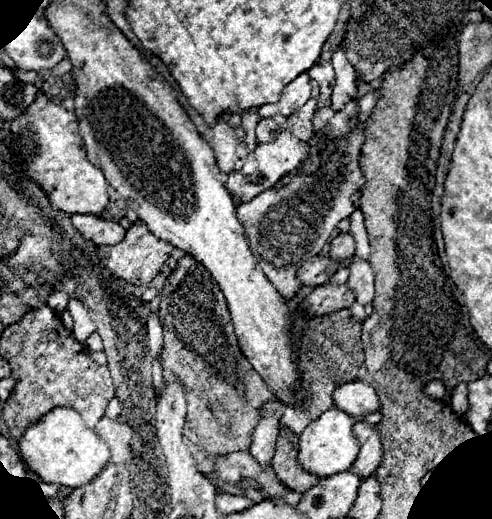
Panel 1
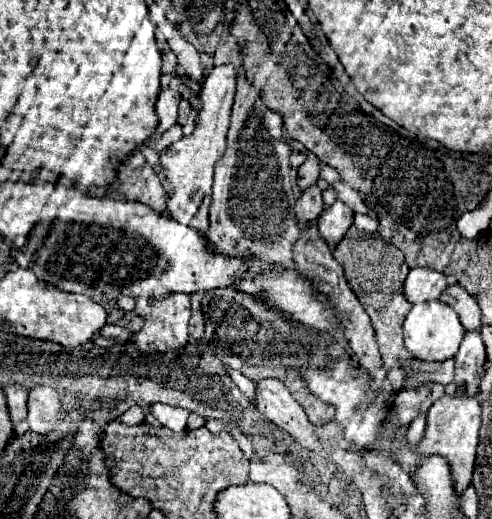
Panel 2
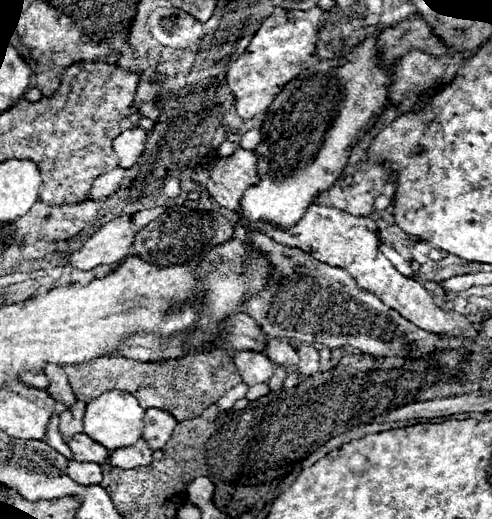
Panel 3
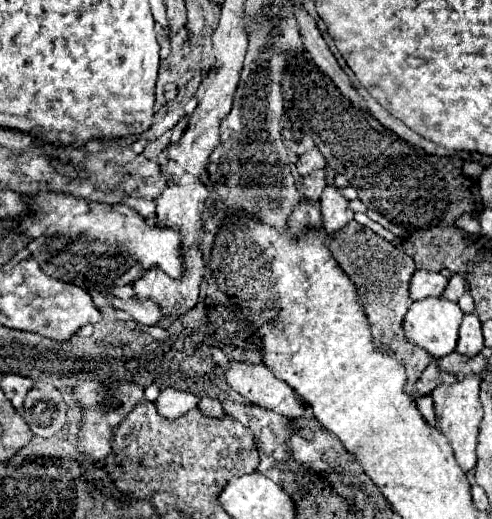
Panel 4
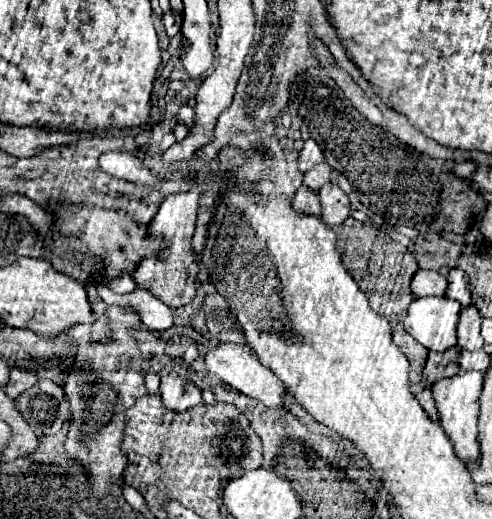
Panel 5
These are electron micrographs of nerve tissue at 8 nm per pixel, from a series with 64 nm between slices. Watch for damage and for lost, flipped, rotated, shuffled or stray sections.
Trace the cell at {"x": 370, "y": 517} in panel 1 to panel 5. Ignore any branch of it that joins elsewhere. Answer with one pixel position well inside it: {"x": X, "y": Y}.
{"x": 491, "y": 331}

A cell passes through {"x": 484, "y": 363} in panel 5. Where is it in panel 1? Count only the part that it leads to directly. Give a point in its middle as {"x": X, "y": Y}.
{"x": 290, "y": 475}

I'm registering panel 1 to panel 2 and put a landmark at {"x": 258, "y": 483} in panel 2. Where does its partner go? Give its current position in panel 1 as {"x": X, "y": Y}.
{"x": 101, "y": 430}

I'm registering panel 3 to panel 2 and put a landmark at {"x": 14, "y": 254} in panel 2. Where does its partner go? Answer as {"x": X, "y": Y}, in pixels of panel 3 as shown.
{"x": 330, "y": 53}

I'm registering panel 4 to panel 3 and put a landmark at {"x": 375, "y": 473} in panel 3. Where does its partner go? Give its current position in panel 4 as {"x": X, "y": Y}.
{"x": 392, "y": 65}

